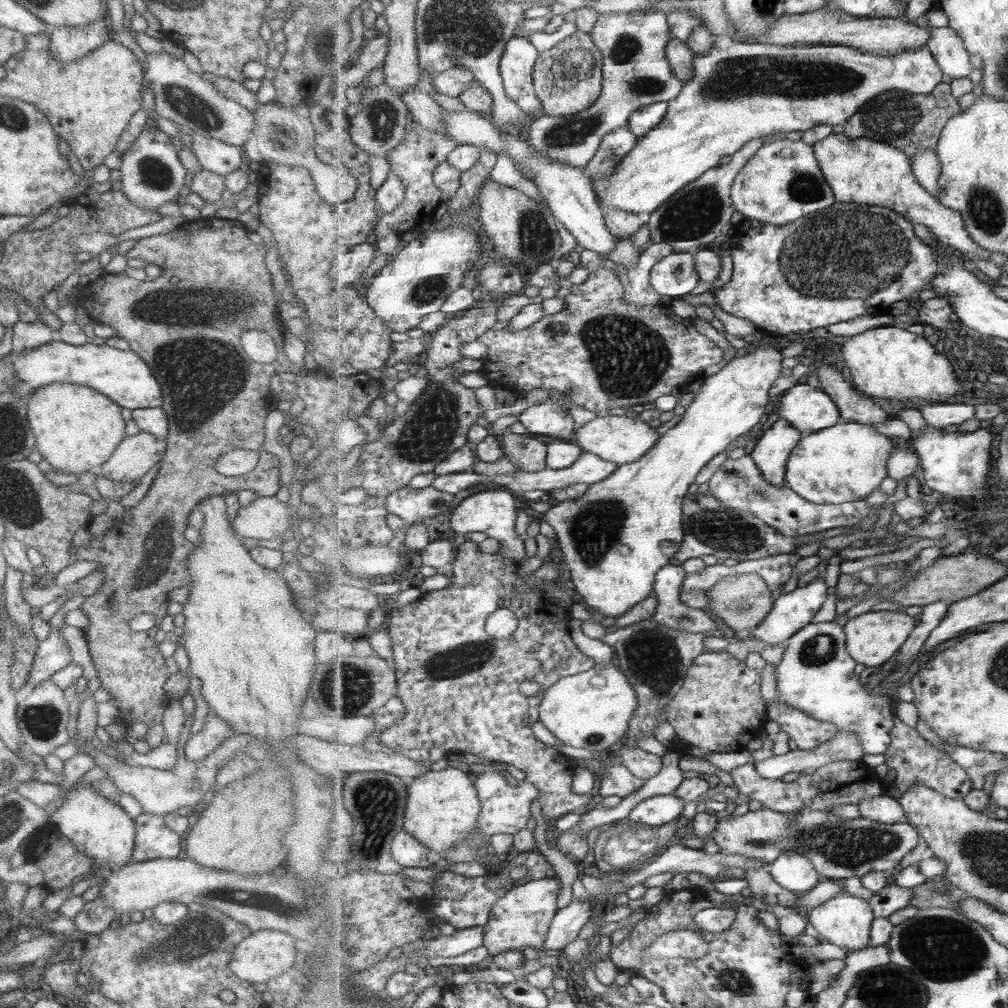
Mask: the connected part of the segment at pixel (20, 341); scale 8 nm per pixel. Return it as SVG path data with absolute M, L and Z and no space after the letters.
M36 320L35 322L26 323L17 321L11 326L11 351L9 354L20 353L30 348L48 343L56 339L56 333L46 324Z

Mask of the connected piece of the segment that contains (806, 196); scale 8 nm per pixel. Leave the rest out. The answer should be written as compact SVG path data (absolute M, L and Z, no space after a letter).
M802 138L797 141L777 139L762 146L735 179L732 199L744 218L773 226L790 225L837 202L815 154L814 145Z

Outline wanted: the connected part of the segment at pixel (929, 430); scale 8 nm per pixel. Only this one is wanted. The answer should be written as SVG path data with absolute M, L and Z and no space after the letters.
M928 425L919 436L909 440L911 448L920 457L926 485L934 496L959 496L966 504L977 504L985 500L989 490L989 472L993 470L993 434L989 428L969 434L943 432Z

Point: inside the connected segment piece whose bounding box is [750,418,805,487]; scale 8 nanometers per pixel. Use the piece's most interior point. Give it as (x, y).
(772, 452)

